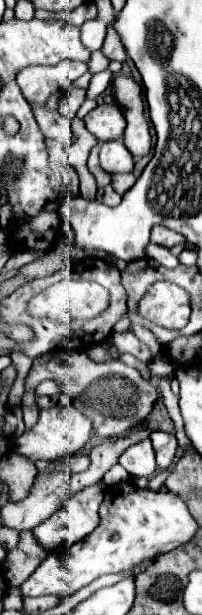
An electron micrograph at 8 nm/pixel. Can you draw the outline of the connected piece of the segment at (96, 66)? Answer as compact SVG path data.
M101 50L93 51L88 65L89 72L95 74L108 68L110 60L102 53Z

